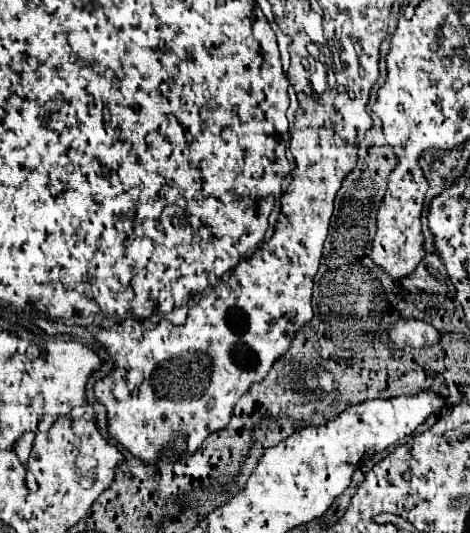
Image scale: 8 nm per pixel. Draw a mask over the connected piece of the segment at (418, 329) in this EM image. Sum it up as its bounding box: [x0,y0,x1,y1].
[390,319,440,349]

